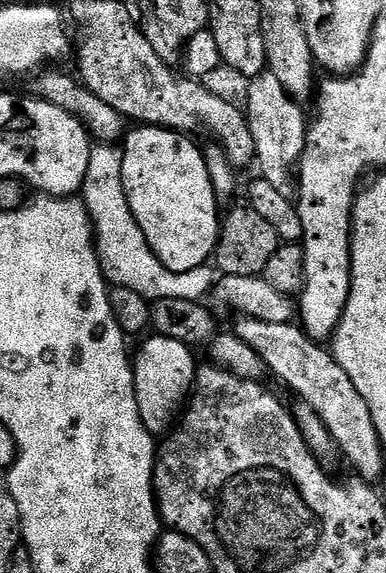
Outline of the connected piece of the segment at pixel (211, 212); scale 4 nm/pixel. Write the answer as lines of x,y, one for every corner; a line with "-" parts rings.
140,125
132,130
127,132
122,143
124,152
122,181
126,197
130,201
130,213
134,213
138,229
142,229
142,237
146,237
158,261
162,261
162,265
174,273
186,273
190,269
205,266
216,254
222,207
217,200
214,185
210,181
210,173
201,148
196,148
188,140
191,138
187,134
174,131
171,127

